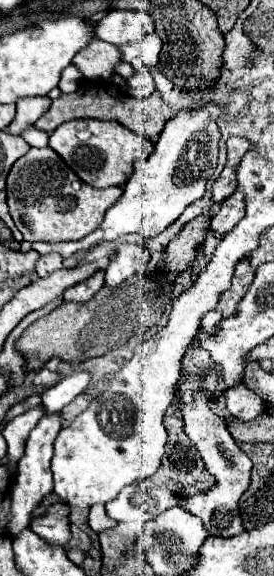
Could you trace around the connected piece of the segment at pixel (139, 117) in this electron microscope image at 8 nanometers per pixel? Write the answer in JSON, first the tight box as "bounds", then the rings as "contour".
{"bounds":[35,82,171,138],"contour":[[[83,82],[75,92],[71,94],[61,94],[57,100],[53,100],[51,108],[35,122],[35,126],[53,132],[59,124],[75,120],[75,118],[103,118],[103,120],[117,120],[123,126],[135,130],[137,134],[141,134],[143,138],[153,138],[161,132],[163,124],[171,118],[171,106],[167,106],[163,102],[163,98],[159,98],[157,92],[153,92],[149,98],[137,100],[133,98],[129,92],[123,92],[121,96],[113,96],[109,92],[109,86],[105,82]]]}

